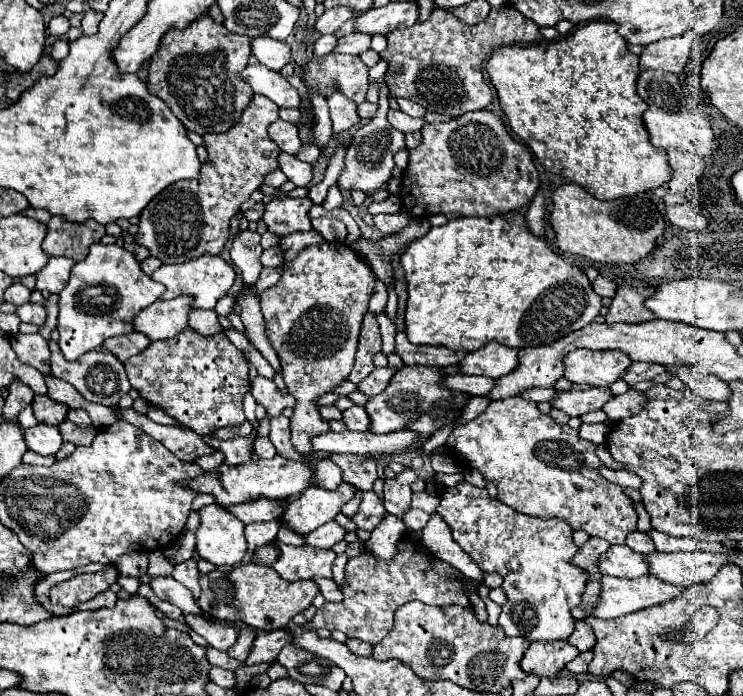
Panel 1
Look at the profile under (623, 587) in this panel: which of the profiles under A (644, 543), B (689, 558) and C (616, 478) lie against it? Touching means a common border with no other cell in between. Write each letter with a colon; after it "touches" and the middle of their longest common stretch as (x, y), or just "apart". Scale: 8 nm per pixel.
A: apart
B: touches (662, 579)
C: apart

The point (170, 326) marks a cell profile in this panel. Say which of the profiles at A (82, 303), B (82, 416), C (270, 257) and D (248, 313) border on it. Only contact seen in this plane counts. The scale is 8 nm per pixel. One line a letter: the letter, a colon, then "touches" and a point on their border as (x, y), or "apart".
A: touches (142, 310)
B: apart
C: apart
D: apart

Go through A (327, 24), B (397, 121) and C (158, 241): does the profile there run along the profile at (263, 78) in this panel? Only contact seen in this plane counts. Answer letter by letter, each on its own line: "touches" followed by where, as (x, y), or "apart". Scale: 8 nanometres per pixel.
A: apart
B: apart
C: touches (267, 97)

